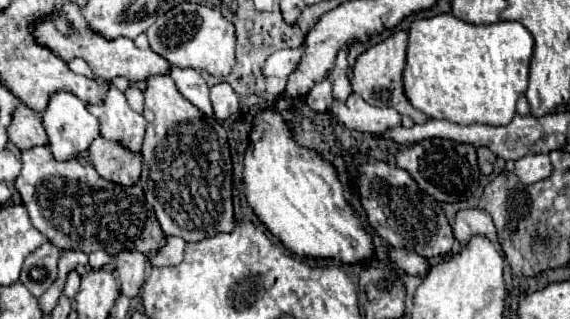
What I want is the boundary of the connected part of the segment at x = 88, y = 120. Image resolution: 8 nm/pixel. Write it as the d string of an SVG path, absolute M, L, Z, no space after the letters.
M65 91L53 93L41 119L43 119L43 127L47 131L47 137L49 137L51 153L57 161L67 161L67 159L73 159L75 155L79 155L81 151L87 151L91 141L99 135L99 121L87 111L85 103L79 97L73 97L73 93L65 93Z

